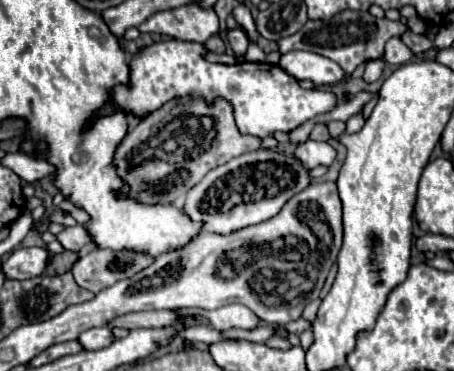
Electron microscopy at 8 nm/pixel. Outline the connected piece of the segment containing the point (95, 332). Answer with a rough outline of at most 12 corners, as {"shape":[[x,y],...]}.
{"shape":[[110,328],[80,334],[84,350],[102,350],[114,342]]}

